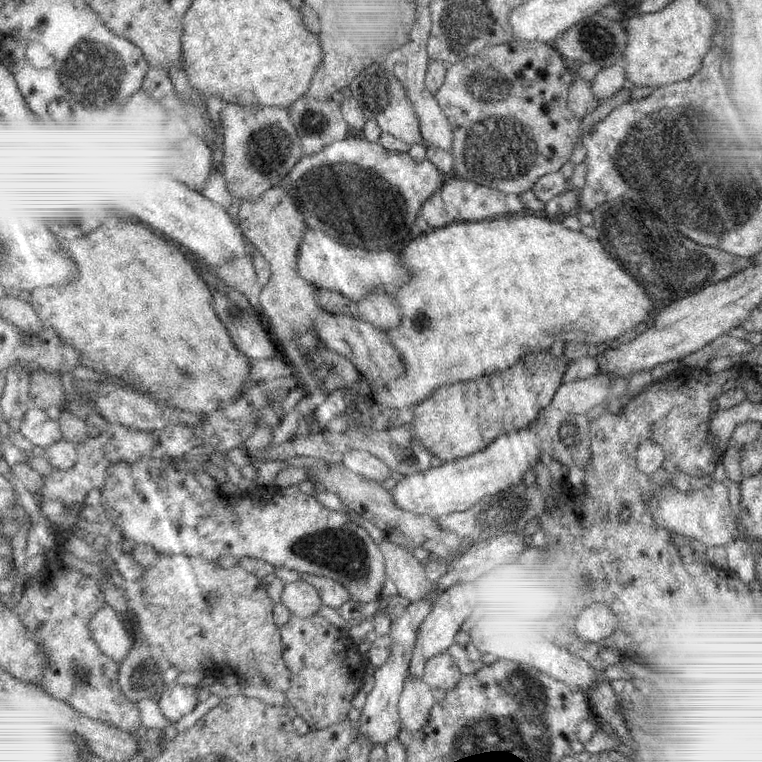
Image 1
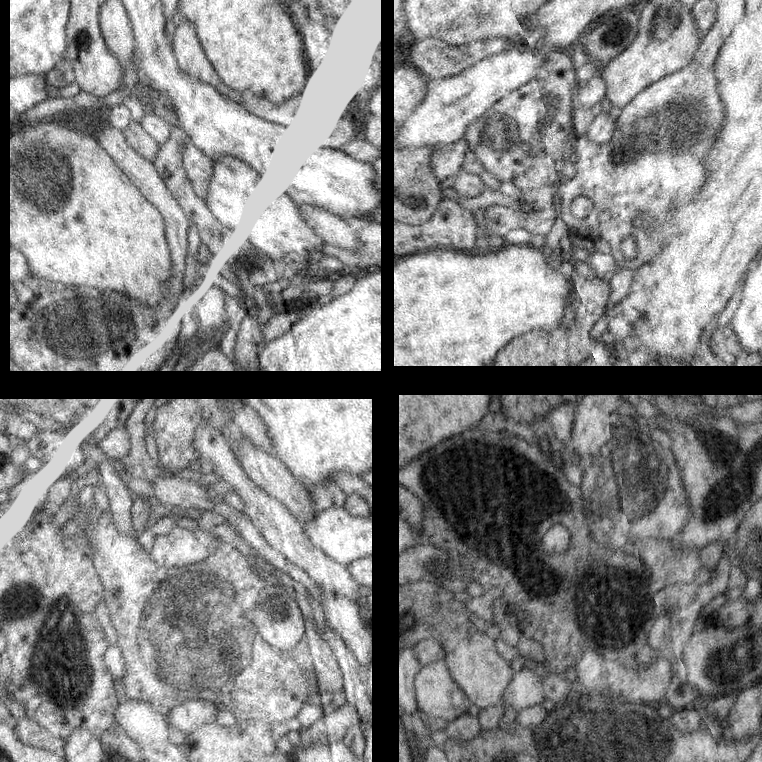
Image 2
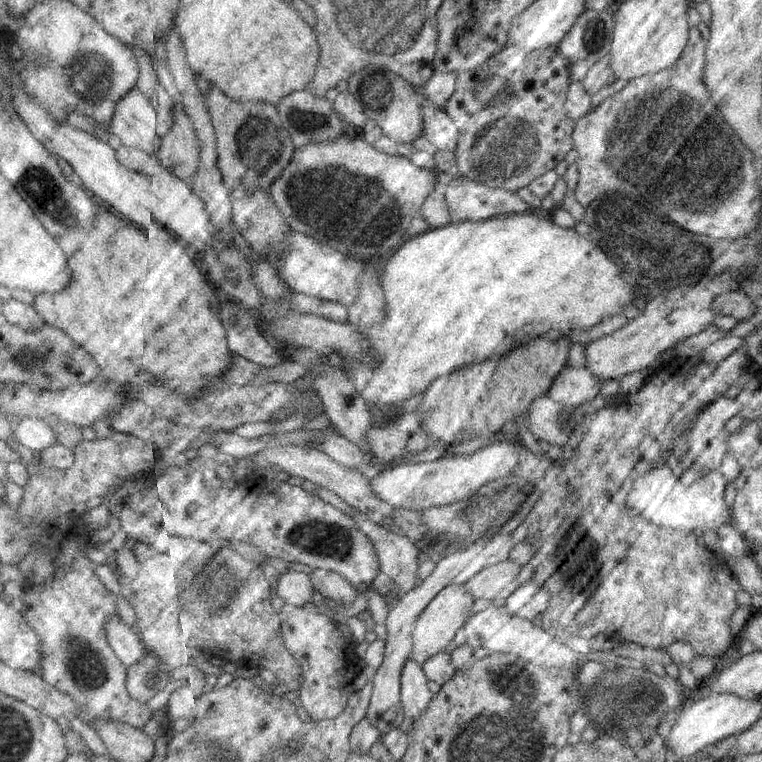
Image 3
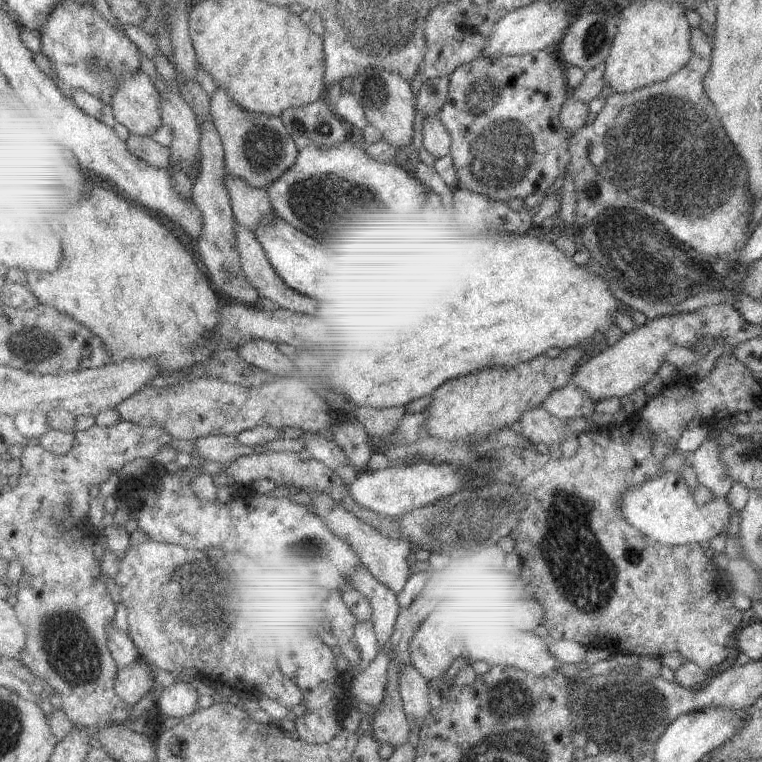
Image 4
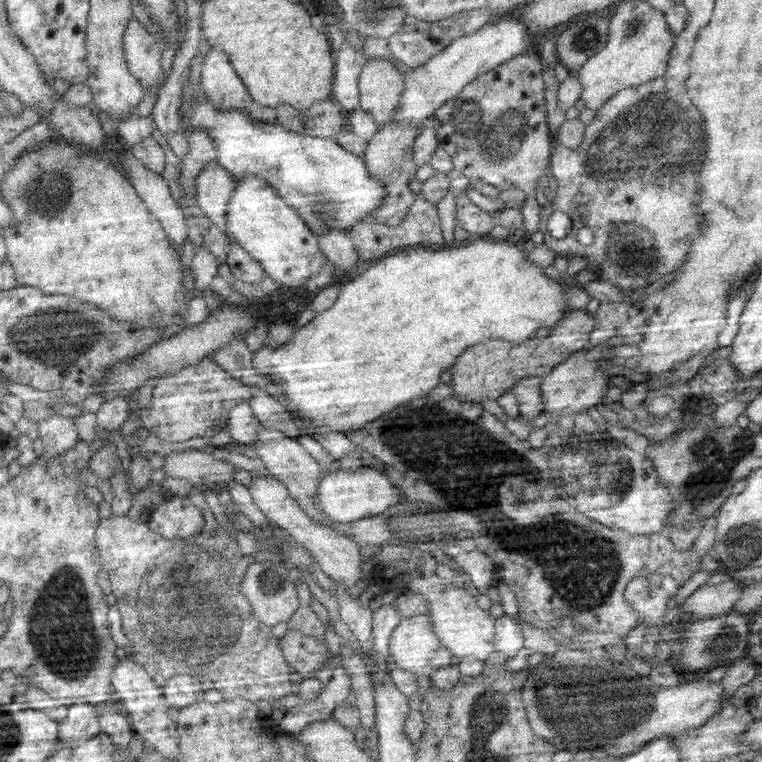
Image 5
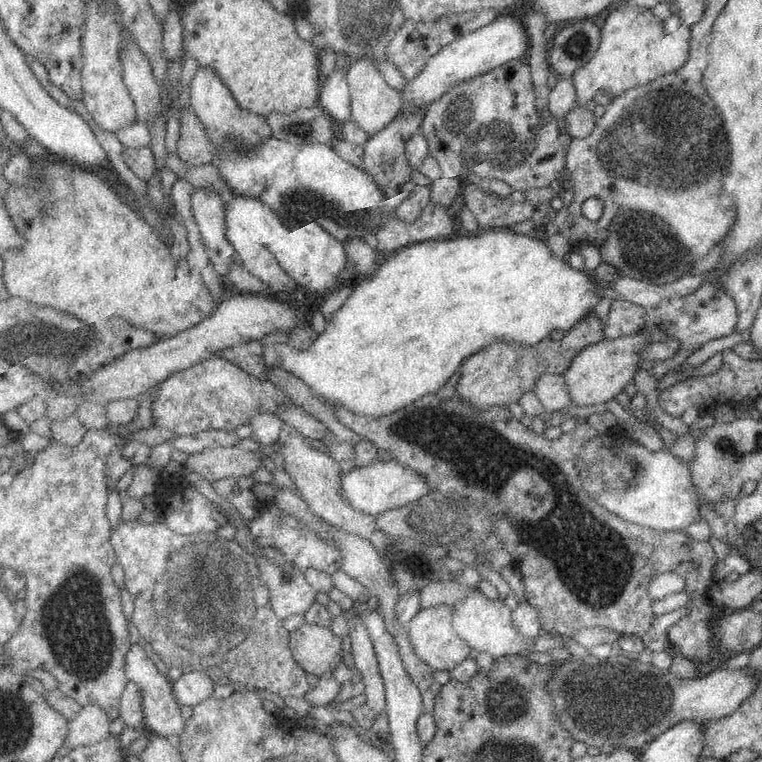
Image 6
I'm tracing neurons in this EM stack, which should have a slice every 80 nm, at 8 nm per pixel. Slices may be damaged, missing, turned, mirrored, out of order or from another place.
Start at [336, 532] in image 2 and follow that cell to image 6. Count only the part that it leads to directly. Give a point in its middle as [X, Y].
[383, 487]

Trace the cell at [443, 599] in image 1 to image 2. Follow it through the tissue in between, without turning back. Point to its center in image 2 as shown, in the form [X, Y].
[437, 693]

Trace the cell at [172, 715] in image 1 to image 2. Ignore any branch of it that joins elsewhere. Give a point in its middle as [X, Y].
[192, 714]

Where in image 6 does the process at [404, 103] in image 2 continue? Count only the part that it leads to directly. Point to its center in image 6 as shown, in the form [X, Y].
[373, 103]

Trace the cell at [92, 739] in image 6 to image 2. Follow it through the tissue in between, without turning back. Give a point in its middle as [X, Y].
[85, 753]

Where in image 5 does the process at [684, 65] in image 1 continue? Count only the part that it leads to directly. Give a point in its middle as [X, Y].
[640, 46]

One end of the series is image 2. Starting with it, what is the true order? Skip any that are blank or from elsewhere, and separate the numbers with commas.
2, 5, 6, 4, 3, 1

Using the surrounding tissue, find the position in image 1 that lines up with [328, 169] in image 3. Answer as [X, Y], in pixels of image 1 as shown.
[331, 163]

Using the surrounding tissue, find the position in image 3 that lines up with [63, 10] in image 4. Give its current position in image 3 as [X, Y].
[51, 18]

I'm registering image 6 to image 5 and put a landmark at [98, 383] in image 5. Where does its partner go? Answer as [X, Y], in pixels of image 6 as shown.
[110, 377]

